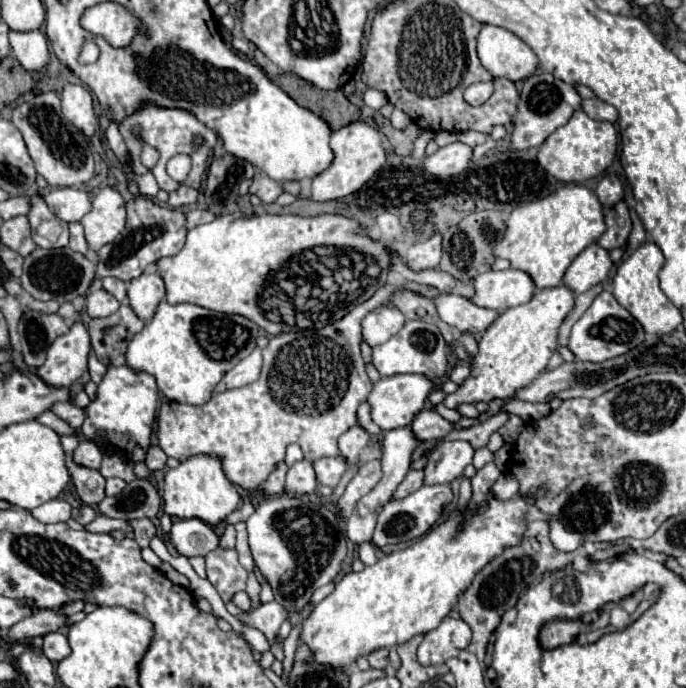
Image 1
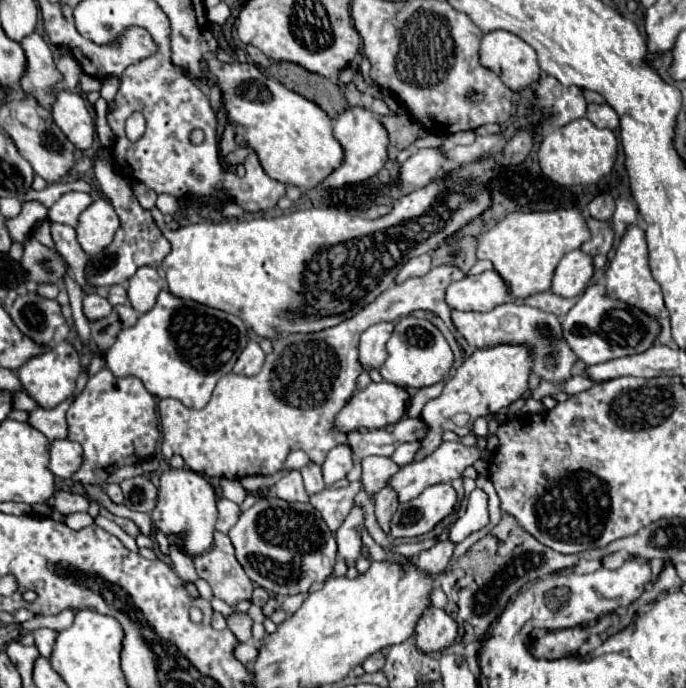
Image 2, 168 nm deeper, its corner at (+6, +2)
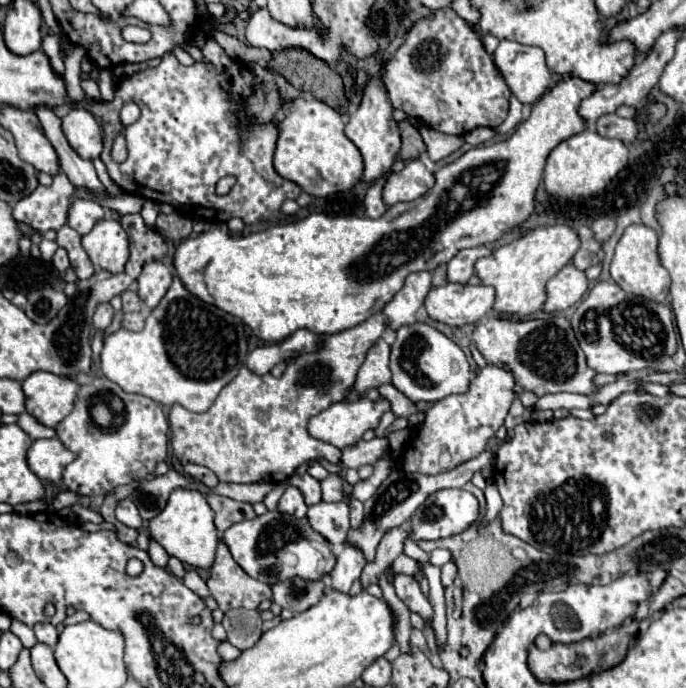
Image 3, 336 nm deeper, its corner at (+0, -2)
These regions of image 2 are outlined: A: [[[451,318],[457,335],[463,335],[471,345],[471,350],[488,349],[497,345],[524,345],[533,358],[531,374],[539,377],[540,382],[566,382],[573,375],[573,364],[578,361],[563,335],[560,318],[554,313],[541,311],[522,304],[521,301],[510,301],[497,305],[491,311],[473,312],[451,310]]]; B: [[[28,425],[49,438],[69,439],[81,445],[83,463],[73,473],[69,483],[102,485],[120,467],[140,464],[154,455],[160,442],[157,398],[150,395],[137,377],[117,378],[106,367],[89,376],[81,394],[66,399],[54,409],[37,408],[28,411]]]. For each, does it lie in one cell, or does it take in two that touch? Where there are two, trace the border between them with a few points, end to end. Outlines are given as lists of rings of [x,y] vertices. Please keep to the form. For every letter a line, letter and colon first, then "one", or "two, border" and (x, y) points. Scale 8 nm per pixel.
A: one
B: two, border (73, 398), (65, 413), (66, 438)

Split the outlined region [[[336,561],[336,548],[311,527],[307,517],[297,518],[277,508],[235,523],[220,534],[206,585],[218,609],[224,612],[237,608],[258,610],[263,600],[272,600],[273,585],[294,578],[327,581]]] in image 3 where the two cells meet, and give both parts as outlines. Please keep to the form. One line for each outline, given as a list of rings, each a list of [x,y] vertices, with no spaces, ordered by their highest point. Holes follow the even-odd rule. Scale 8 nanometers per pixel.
[[[278,508],[231,525],[220,534],[220,540],[227,544],[231,556],[247,575],[269,586],[294,578],[327,581],[337,561],[334,545],[311,527],[307,517],[297,518]]]
[[[222,540],[208,573],[206,585],[218,609],[224,612],[237,608],[258,610],[263,600],[272,600],[272,586],[247,575]]]

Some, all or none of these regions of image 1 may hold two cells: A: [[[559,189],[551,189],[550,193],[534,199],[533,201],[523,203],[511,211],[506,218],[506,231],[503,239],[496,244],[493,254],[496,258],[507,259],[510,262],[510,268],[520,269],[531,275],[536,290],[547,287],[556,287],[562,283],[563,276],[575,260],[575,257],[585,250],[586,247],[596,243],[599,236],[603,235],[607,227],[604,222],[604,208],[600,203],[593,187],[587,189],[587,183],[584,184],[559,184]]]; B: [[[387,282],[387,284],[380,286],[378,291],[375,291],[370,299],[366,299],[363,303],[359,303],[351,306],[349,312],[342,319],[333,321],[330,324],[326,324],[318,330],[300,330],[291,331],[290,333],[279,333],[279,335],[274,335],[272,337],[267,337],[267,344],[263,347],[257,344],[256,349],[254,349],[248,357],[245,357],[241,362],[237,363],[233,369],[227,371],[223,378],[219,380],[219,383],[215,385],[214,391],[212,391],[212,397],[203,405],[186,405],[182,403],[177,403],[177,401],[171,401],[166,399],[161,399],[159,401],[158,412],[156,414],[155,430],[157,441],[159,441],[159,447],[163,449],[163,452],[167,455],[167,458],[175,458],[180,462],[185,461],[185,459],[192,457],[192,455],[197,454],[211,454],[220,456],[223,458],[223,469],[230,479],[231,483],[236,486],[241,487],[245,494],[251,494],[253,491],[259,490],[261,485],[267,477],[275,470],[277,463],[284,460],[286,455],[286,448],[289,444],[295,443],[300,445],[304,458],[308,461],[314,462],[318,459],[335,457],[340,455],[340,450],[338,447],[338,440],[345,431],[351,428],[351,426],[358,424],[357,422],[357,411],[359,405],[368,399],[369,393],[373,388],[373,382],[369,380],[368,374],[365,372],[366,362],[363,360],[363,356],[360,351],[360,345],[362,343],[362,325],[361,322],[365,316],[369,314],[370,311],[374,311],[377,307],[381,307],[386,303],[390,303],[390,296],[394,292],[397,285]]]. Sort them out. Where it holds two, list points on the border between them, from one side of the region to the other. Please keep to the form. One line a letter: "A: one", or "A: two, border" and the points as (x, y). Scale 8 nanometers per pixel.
A: one
B: two, border (262, 347), (261, 370), (259, 376), (253, 382), (212, 394)

